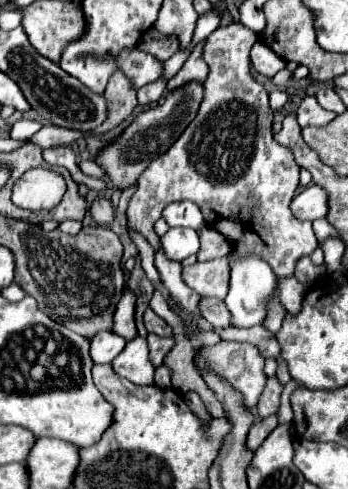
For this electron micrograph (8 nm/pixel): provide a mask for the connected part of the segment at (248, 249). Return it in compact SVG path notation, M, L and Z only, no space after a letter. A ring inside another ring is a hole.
M243 24L219 26L209 34L201 52L201 58L209 64L209 76L205 80L205 96L199 114L179 140L163 156L155 158L139 178L137 192L127 208L127 226L143 234L157 252L161 248L161 238L155 234L153 226L161 218L161 210L177 200L195 202L207 226L227 238L231 246L229 260L257 256L273 268L277 288L267 300L263 326L275 336L285 318L285 308L279 298L279 280L295 276L297 260L311 256L319 244L311 222L293 218L289 210L299 186L299 166L291 150L273 140L269 94L249 72L249 50L255 42L257 36L247 32Z

